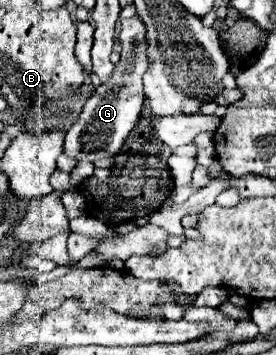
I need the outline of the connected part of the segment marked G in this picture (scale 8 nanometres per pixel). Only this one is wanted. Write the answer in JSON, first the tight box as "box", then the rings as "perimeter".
{"box":[64,17,148,161],"perimeter":[[[132,17],[128,21],[122,21],[122,31],[120,31],[120,43],[122,43],[122,53],[120,53],[120,63],[114,67],[112,79],[102,83],[94,95],[86,101],[82,113],[78,115],[76,123],[70,127],[64,139],[64,153],[76,161],[86,159],[86,161],[98,161],[104,157],[116,155],[134,125],[140,121],[140,111],[144,105],[144,89],[142,89],[142,75],[148,67],[148,57],[146,57],[146,41],[144,41],[144,25],[138,17]]]}

